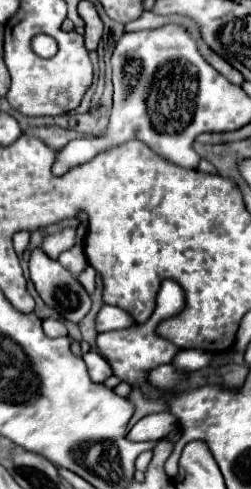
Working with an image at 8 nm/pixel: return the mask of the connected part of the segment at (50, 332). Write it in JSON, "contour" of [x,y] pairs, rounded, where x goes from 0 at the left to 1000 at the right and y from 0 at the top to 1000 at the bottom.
{"contour":[[[179,650],[171,654],[171,679],[195,687],[195,691],[235,691],[235,687],[259,687],[267,683],[267,671],[243,654],[219,654],[219,650]]]}

